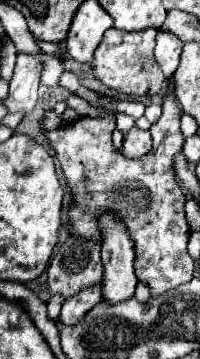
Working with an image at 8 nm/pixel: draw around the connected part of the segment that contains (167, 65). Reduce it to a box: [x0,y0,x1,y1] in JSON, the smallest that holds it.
[155,29,183,79]

